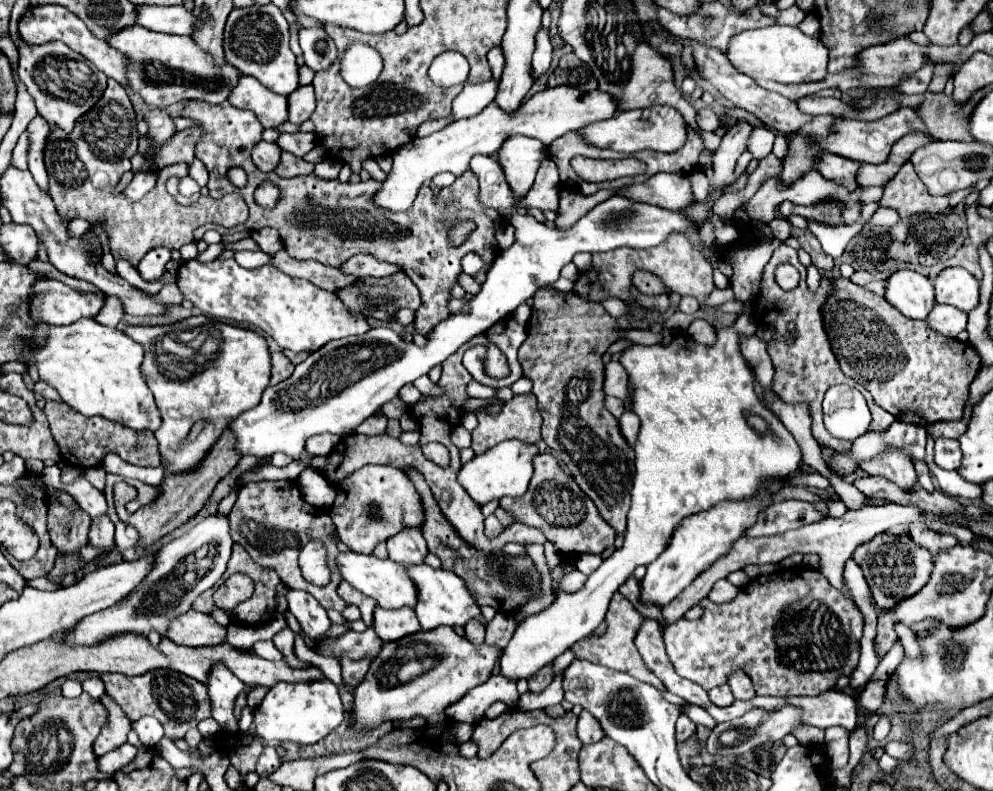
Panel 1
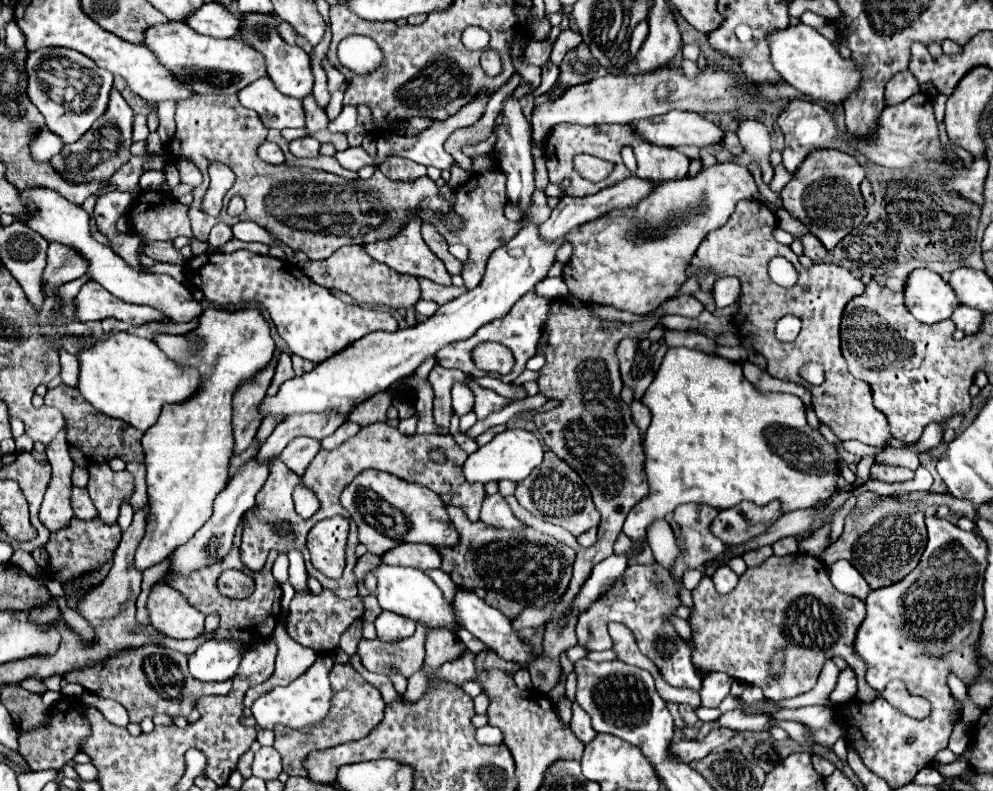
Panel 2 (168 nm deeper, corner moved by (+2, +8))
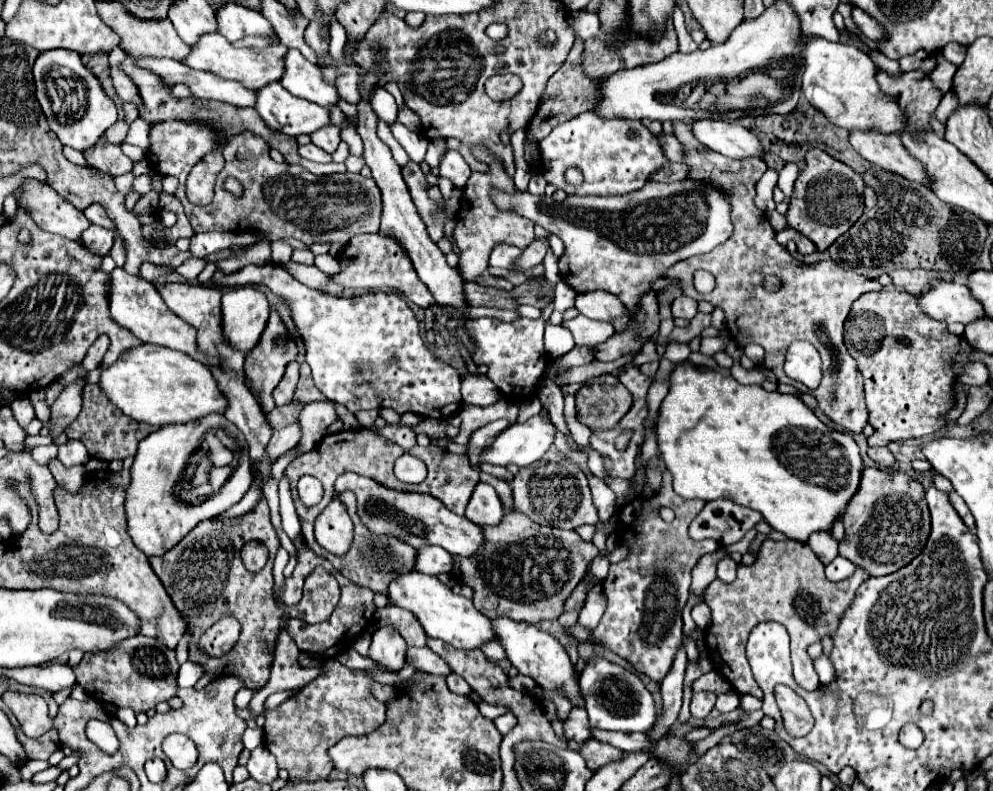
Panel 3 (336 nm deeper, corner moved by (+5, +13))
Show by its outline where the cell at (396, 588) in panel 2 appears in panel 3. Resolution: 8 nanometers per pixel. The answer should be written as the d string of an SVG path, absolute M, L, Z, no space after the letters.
M412 571L408 575L400 575L390 583L390 603L402 609L408 609L416 615L428 637L442 639L456 649L480 649L488 641L496 641L496 633L492 631L492 621L484 617L472 603L472 599L452 593L450 587L440 583L432 575L420 575Z

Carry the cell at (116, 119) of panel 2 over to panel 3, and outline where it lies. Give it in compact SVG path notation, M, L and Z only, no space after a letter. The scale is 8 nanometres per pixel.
M100 137L100 143L96 143L92 151L86 151L84 157L90 167L96 167L102 173L108 173L114 177L132 171L132 161L120 151L120 145L110 145L106 143L104 137Z

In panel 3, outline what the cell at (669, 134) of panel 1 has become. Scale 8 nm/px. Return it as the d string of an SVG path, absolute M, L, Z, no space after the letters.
M704 119L694 121L692 125L694 135L696 139L700 139L700 143L730 159L750 159L750 157L764 159L766 155L758 137L740 123L722 119Z

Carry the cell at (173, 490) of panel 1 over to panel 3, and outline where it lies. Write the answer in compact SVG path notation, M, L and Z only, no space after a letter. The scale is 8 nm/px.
M270 309L270 319L268 319L268 323L266 323L262 335L260 335L260 341L256 343L256 347L254 347L252 351L246 353L246 363L244 363L244 373L246 373L246 377L248 377L248 383L250 383L256 391L260 391L260 397L262 397L262 401L264 401L264 405L262 405L262 411L264 411L264 413L270 413L270 411L276 407L276 405L274 405L274 399L272 399L272 391L274 391L276 385L280 383L280 379L282 379L282 375L284 375L284 371L286 371L286 365L288 365L290 361L296 361L298 353L300 353L300 351L298 351L298 345L296 345L294 337L290 337L288 329L284 327L284 323L282 323L278 311L276 311L276 309Z

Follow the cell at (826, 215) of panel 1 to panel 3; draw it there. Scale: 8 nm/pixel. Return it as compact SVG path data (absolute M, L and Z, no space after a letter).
M822 149L806 153L806 169L798 175L790 209L786 213L788 227L808 237L818 251L826 251L842 233L846 233L864 211L864 181L848 165L830 157Z

